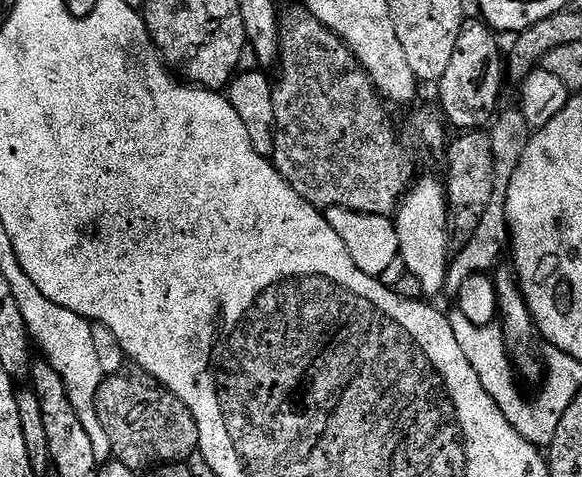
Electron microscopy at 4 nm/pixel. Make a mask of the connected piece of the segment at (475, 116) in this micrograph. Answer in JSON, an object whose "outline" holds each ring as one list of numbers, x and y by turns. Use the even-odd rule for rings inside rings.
{"outline":[[468,17,464,21,457,36,457,48,453,48,453,60,449,60,445,76,437,83,439,102,443,105,442,117,448,123,451,121,459,132,482,131,496,117,495,105,499,102,505,79,505,54,499,51,496,31,475,18]]}

